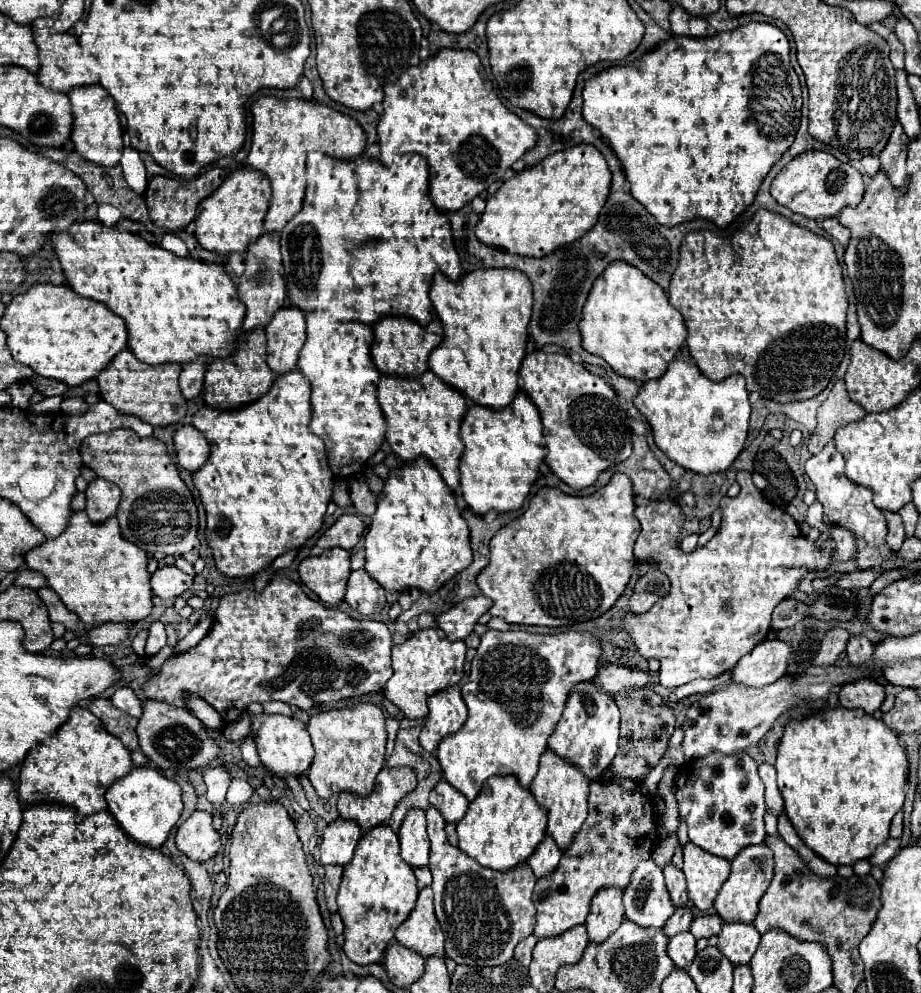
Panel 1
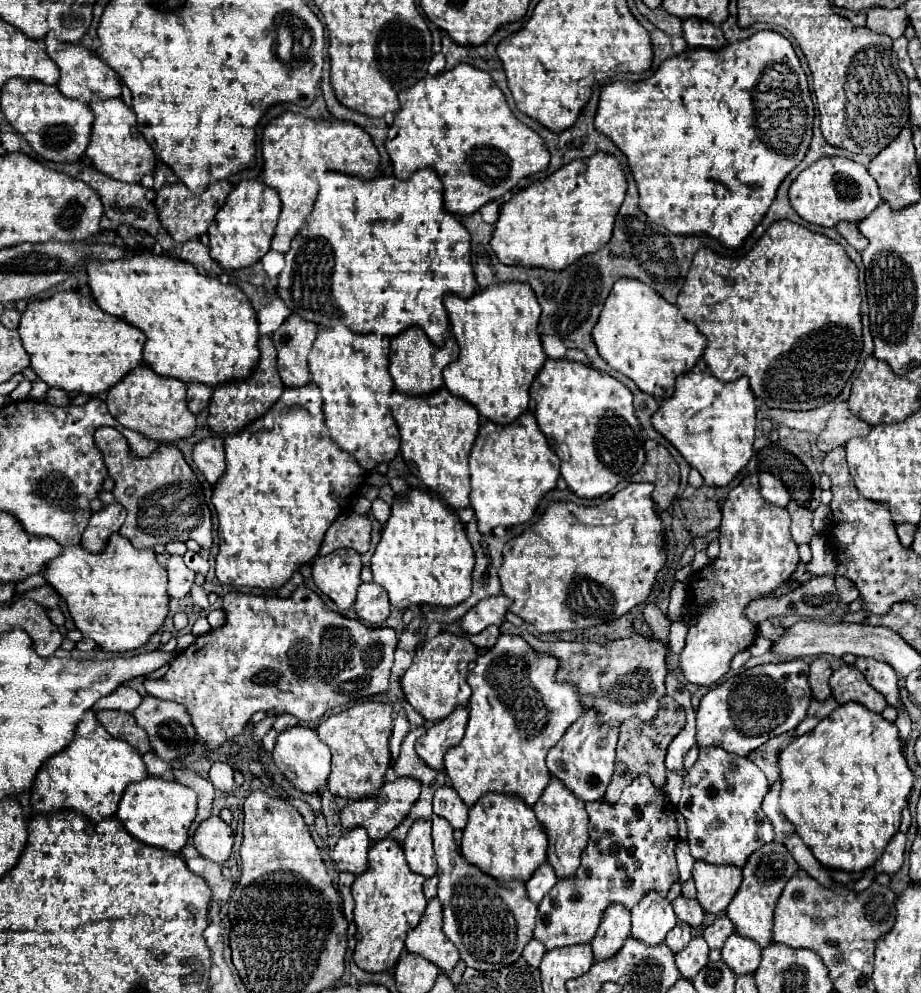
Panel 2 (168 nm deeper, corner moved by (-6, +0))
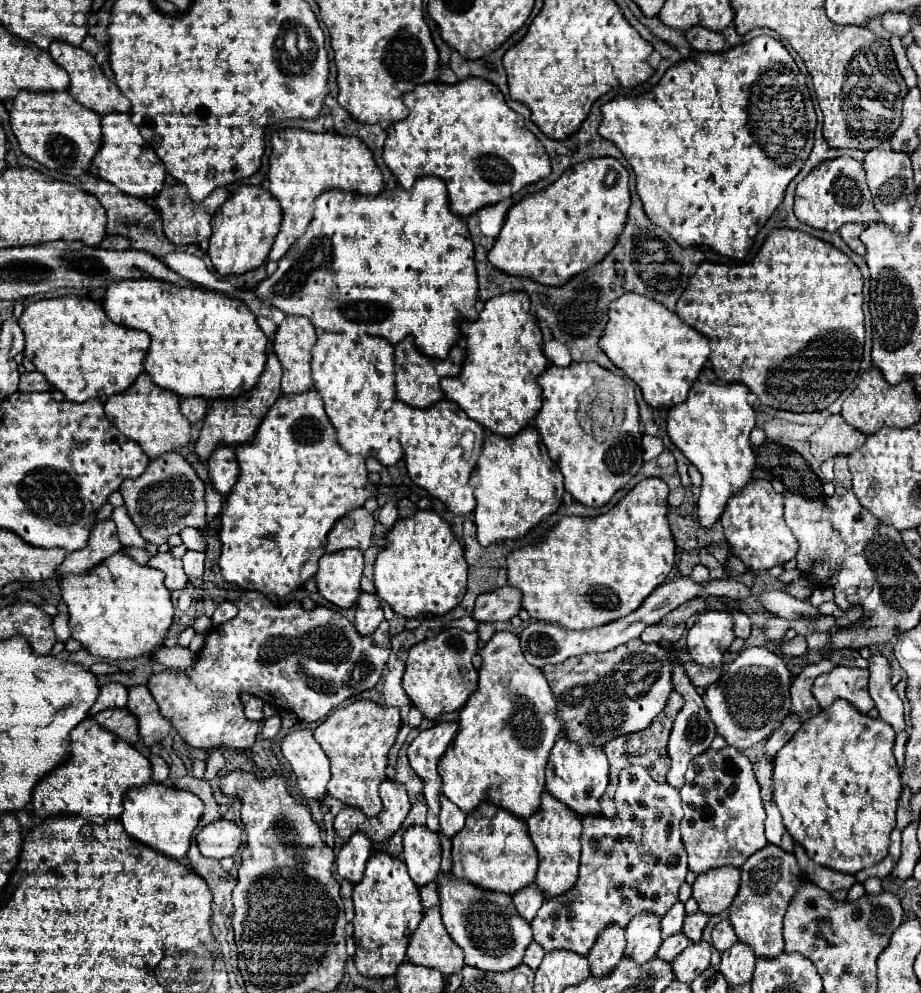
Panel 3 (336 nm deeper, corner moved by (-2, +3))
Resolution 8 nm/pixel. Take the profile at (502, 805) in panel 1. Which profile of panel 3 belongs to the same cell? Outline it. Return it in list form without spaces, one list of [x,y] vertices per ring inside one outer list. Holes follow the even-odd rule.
[[[481,803],[473,813],[467,815],[465,827],[453,837],[451,843],[451,873],[461,881],[469,881],[481,889],[507,895],[513,895],[535,881],[537,853],[527,833],[527,825],[501,807]]]

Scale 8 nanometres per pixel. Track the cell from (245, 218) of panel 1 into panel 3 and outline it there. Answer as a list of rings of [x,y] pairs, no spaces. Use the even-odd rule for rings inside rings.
[[[241,185],[219,209],[213,219],[213,235],[209,239],[209,257],[219,275],[241,275],[261,267],[275,243],[275,237],[281,229],[283,213],[279,201],[271,197],[261,185]]]

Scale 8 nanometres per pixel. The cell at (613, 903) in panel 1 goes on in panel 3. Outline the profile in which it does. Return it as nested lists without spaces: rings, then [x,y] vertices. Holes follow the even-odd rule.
[[[609,925],[605,931],[601,931],[601,937],[591,947],[587,959],[591,967],[591,975],[595,977],[607,977],[625,951],[625,929],[619,925]]]

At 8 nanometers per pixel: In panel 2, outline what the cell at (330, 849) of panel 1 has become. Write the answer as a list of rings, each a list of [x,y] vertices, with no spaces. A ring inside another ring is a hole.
[[[363,828],[345,830],[333,850],[333,862],[341,872],[361,874],[367,868],[367,850],[371,840]]]

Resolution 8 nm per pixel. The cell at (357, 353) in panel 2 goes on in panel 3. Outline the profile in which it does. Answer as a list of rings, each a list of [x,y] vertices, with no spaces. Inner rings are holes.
[[[319,333],[313,347],[313,383],[321,393],[325,411],[337,429],[339,445],[353,455],[375,457],[385,467],[394,466],[397,461],[405,462],[405,451],[399,441],[399,421],[393,415],[395,403],[395,373],[393,373],[393,345],[383,337],[349,337],[345,333]]]

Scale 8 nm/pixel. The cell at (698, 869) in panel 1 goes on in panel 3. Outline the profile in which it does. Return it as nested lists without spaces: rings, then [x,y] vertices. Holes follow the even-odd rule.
[[[717,867],[697,875],[693,883],[693,899],[699,903],[699,909],[707,915],[719,915],[721,911],[729,909],[731,901],[739,891],[739,869],[737,867]]]

